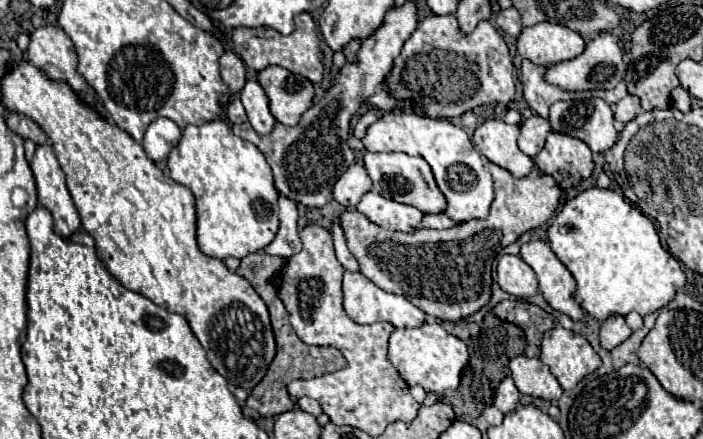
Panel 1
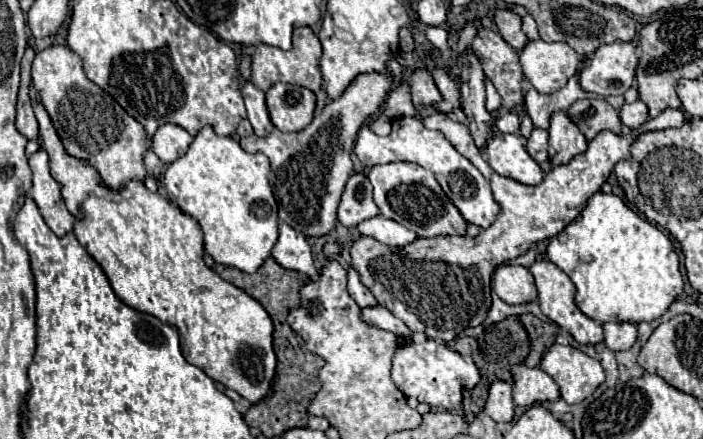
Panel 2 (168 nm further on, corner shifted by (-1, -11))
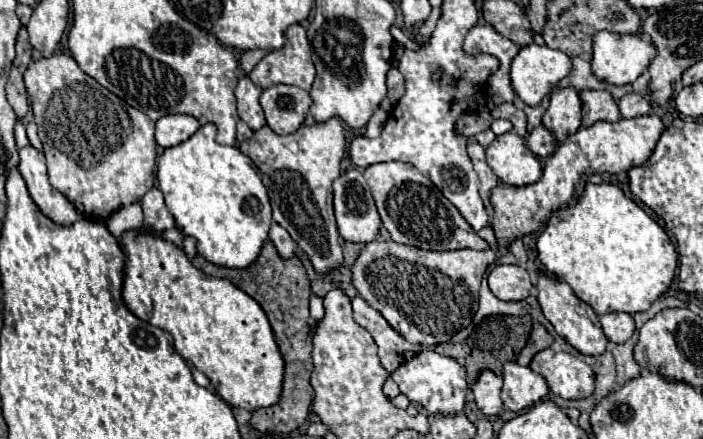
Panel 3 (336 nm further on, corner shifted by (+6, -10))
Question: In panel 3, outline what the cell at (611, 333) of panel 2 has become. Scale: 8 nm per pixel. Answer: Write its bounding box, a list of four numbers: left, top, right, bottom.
[599,312,635,344]

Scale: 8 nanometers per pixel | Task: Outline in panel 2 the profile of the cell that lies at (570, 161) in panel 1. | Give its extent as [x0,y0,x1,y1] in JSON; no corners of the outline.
[550,111,588,165]

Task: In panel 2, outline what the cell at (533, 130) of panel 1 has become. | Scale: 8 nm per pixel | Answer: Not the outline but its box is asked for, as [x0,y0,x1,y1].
[526,129,548,163]

